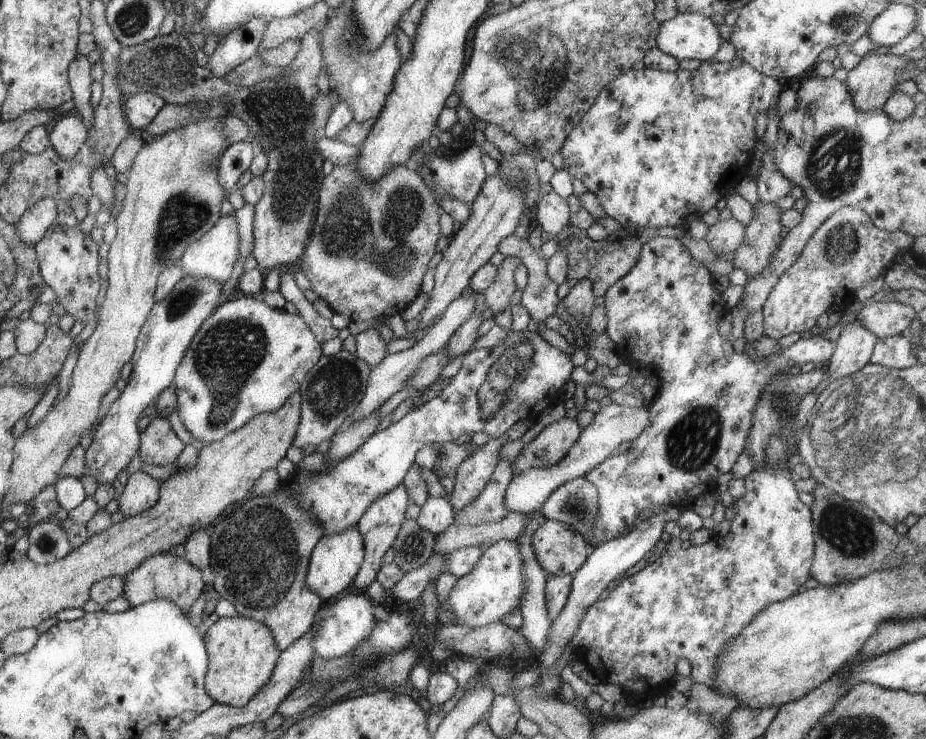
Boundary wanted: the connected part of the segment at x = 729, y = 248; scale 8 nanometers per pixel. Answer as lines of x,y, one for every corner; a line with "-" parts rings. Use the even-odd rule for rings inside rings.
734,218
719,220
710,227
704,240
712,246
716,254
720,255
734,252
744,242
744,232
746,232
746,227

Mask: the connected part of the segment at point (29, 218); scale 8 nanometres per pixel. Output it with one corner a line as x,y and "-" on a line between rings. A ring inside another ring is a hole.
44,198
36,201
15,224
16,234
24,244
35,245
44,238
47,231
57,223
57,201
54,198

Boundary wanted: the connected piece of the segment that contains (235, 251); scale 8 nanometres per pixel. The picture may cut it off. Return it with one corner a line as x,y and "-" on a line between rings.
234,215
224,216
207,232
202,239
196,240
184,251
182,256
183,276
196,276
196,278
210,278
225,283
234,270
236,261
240,258
240,234

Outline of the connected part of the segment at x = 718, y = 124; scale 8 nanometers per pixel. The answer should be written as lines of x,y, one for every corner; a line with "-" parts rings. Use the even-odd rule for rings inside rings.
737,55
728,62
718,60
701,62
699,68
694,71
680,68
675,71
648,67
639,70
631,69
615,78
600,91
594,106
583,116
582,122
570,132
567,142
563,144
560,151
563,159
562,169
566,170
572,178
582,180
588,192
596,194
604,212
618,220
623,229
670,227
687,230
691,222
701,218
714,206
716,207
722,197
725,198
728,194
737,192
736,188
740,188
741,180
748,180
748,177
752,177
754,173
752,161
756,160
756,144
760,144
762,140
756,136
756,116
760,112
768,113
769,108
776,108
781,92
782,86
778,79
766,76
754,66
740,60

